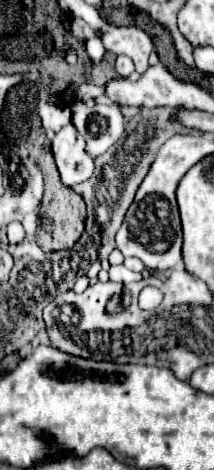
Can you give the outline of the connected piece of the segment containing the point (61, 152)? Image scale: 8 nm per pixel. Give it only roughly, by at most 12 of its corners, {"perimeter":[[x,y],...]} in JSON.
{"perimeter":[[72,123],[52,153],[66,187],[92,177],[94,159]]}

